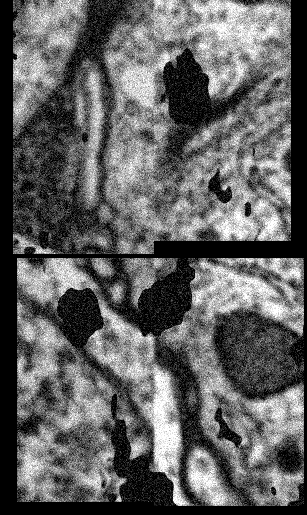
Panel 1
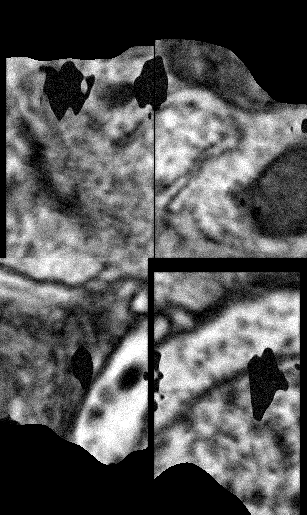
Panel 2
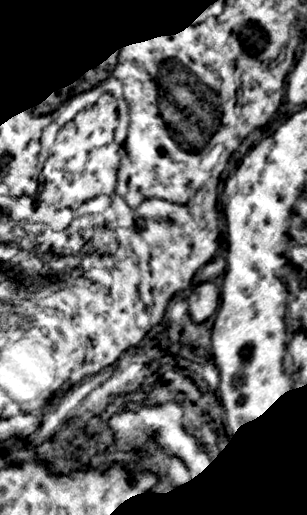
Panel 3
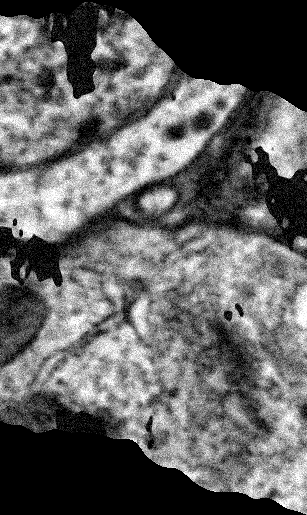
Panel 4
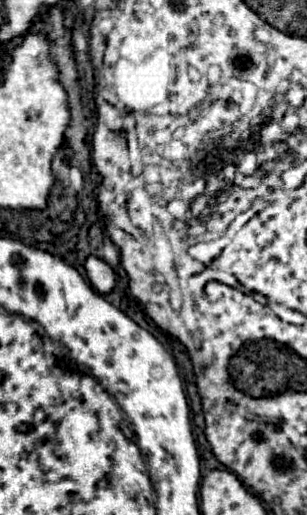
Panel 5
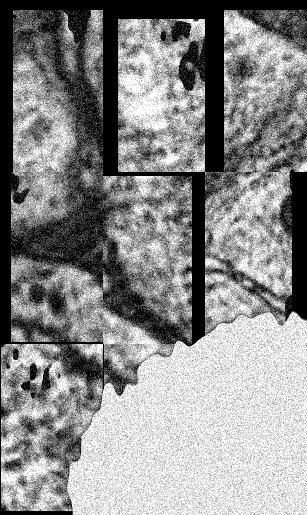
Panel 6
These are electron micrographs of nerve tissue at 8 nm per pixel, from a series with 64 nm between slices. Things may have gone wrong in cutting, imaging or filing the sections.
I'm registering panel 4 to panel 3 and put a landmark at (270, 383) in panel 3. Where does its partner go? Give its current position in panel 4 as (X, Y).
(192, 91)

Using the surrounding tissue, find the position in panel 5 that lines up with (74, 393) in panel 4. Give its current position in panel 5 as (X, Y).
(303, 280)

